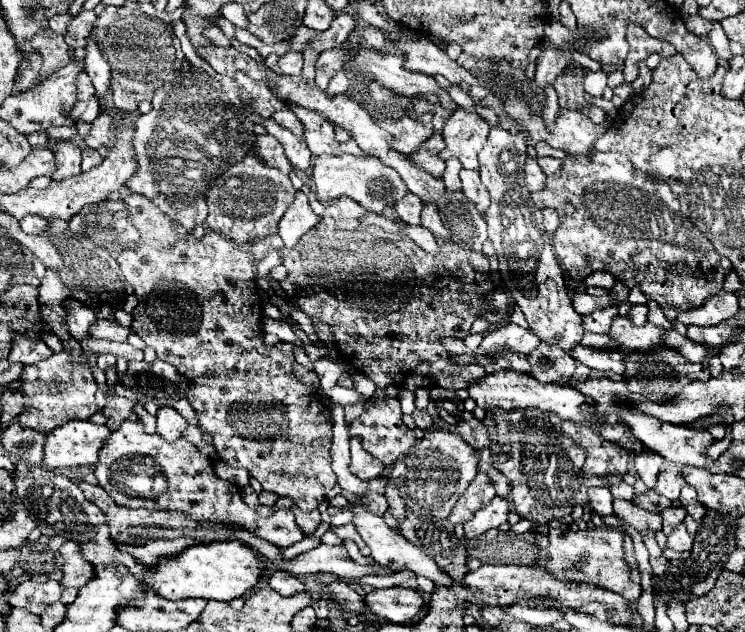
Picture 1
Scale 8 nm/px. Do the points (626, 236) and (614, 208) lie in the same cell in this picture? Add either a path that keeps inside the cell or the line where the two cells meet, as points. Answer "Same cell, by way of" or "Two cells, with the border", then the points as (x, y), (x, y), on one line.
Same cell, by way of (621, 222)

